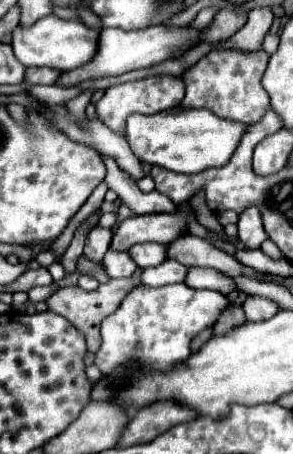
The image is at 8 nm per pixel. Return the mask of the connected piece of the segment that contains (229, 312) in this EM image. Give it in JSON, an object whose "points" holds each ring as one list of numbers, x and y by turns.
{"points":[[230,305,218,319,218,323,214,325,214,335,224,335,230,329,234,329,246,322,243,309,240,306]]}

